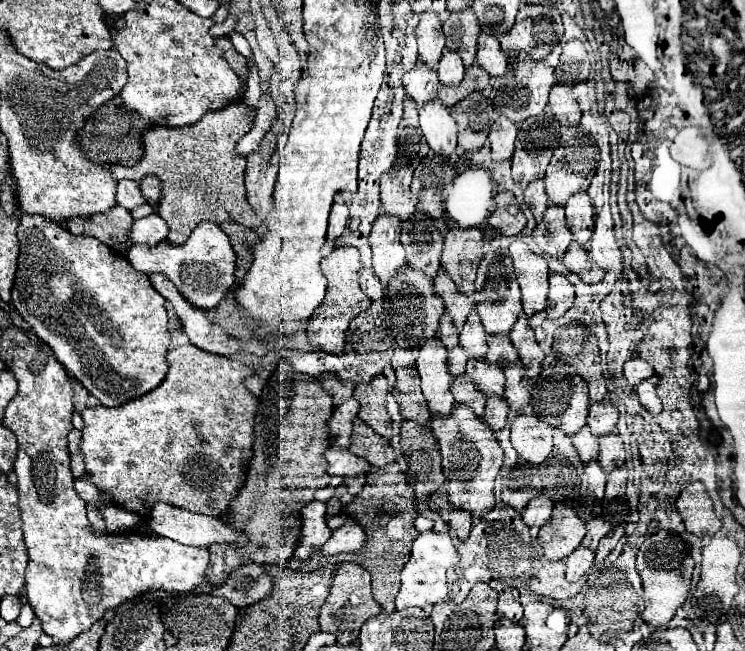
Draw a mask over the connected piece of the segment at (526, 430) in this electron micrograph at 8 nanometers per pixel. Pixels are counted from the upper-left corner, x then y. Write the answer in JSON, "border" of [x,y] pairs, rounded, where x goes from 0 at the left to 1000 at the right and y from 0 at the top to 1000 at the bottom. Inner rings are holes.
{"border":[[[697,636],[686,651],[686,682],[702,707],[726,713],[740,697],[742,657],[715,636]]]}

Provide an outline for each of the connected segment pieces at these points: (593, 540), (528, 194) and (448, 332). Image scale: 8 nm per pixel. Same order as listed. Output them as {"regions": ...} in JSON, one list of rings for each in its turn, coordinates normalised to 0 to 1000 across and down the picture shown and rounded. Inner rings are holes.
{"regions":[[[[796,796],[796,799],[791,799],[791,802],[788,802],[788,823],[783,826],[783,839],[799,845],[801,836],[804,836],[804,829],[807,829],[817,814],[820,814],[820,805],[812,802],[809,796]]],[[[726,273],[715,276],[707,289],[705,289],[705,313],[713,320],[715,332],[723,338],[729,335],[734,316],[737,316],[737,304],[734,304],[734,295],[732,295],[732,283]]],[[[600,479],[592,485],[589,519],[595,519],[595,525],[597,525],[597,528],[605,528],[605,525],[616,528],[616,513],[613,513],[613,504],[611,504],[611,498],[605,495],[605,485],[603,485]]]]}

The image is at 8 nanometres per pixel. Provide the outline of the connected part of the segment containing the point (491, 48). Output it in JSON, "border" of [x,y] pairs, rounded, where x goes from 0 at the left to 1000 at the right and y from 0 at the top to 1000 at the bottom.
{"border":[[[643,49],[643,77],[640,77],[640,98],[648,101],[662,120],[675,117],[681,104],[681,86],[670,71],[670,55]]]}

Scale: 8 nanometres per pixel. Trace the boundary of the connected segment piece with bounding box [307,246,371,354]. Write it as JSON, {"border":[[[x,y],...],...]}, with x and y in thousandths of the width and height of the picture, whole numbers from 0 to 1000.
{"border":[[[452,378],[439,396],[431,402],[434,421],[442,430],[439,439],[439,455],[434,464],[423,473],[420,485],[415,488],[415,504],[412,516],[417,528],[426,535],[444,541],[444,544],[460,544],[463,531],[463,507],[468,504],[468,495],[487,476],[495,473],[498,461],[485,449],[482,442],[482,418],[485,418],[485,399],[482,399],[482,384],[474,378]]]}

